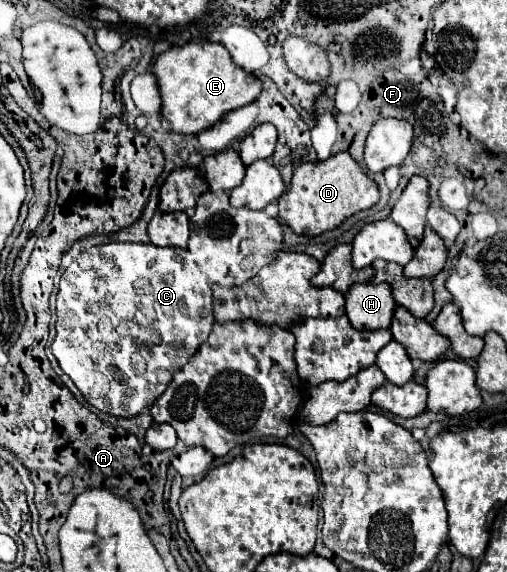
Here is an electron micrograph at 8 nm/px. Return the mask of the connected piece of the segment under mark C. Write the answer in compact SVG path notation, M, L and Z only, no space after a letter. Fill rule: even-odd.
M112 242L112 244L102 244L102 246L92 246L86 248L80 256L72 260L72 264L64 270L60 278L60 288L56 296L56 338L52 342L52 354L58 358L60 368L72 378L76 388L82 392L82 396L96 406L98 410L112 414L112 416L136 416L142 410L150 408L150 404L166 390L166 386L172 380L172 374L178 372L188 358L204 344L210 336L214 324L214 314L212 314L212 290L210 282L206 276L200 272L200 268L194 264L192 256L188 250L182 248L158 248L154 244L132 244L132 242Z

